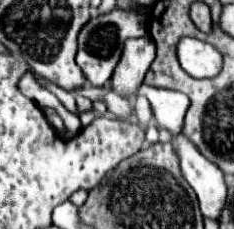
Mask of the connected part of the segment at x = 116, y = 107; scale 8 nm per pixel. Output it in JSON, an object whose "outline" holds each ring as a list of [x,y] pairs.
{"outline":[[[108,92],[102,100],[106,102],[108,110],[110,110],[110,112],[114,112],[114,114],[124,114],[124,116],[128,116],[128,112],[132,112],[132,108],[130,108],[128,100],[124,100],[124,98],[116,96],[114,92]]]}

